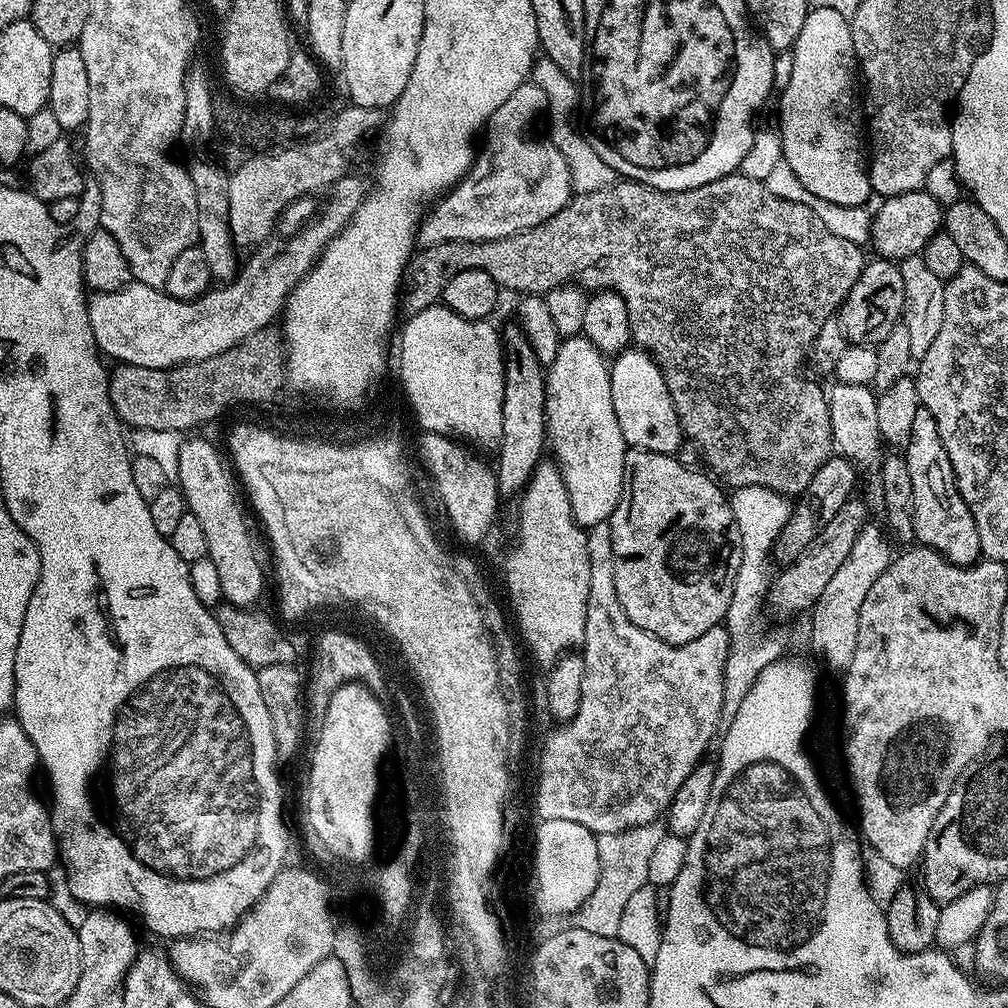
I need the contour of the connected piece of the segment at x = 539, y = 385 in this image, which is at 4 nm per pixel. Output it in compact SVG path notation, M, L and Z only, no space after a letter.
M519 326L503 329L504 349L504 401L502 402L502 438L498 445L500 461L494 464L496 484L501 497L515 497L523 492L528 479L542 462L540 456L546 452L548 427L546 426L546 375L545 365L540 365L541 357L530 346L524 329Z

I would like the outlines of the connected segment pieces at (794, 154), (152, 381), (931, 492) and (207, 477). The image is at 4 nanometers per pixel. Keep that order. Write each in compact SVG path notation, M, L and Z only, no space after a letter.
M813 7L806 23L802 25L796 45L790 51L794 58L794 71L786 90L778 96L778 131L784 147L783 160L790 166L790 170L794 170L794 174L798 174L798 182L802 182L810 194L843 208L867 205L868 196L871 197L873 191L868 177L870 160L866 155L866 136L862 131L862 100L856 97L858 65L849 17L843 16L836 8Z
M269 326L250 334L250 338L238 342L238 346L222 354L214 354L214 358L178 364L175 368L143 368L133 364L117 363L110 372L108 393L120 423L129 429L149 428L159 432L184 434L197 429L194 427L198 424L208 424L211 420L218 419L223 414L224 408L232 408L235 404L253 406L258 399L268 399L268 396L279 387L280 371L284 368L286 368L286 353L282 347L281 329Z
M924 407L914 414L914 428L910 430L910 442L906 449L906 459L910 470L910 482L914 482L914 530L916 540L925 548L933 548L947 560L955 564L974 564L981 559L982 553L978 542L978 526L974 526L974 518L966 506L966 502L958 494L954 470L950 466L950 458L946 458L946 446L942 446L942 438L938 438L938 422L934 422L934 414Z
M198 434L189 435L180 445L178 487L184 494L188 511L198 518L198 522L202 522L202 531L206 533L208 543L208 557L218 570L223 599L240 607L253 607L264 590L264 568L256 557L256 548L248 533L248 520L244 517L244 508L236 493L237 481L229 465L220 461L215 446L194 435Z

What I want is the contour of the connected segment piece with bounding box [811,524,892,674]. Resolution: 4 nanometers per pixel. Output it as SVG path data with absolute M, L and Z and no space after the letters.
M866 524L854 542L852 550L845 562L834 572L826 590L822 590L822 598L818 598L812 616L812 648L820 655L820 660L836 674L843 673L850 666L850 658L854 658L854 645L858 642L858 614L862 610L862 602L866 598L870 586L877 581L884 569L892 561L891 543L882 536L872 524Z

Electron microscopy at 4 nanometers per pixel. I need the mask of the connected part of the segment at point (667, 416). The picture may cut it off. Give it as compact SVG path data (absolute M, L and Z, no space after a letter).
M625 350L611 361L610 371L614 414L618 414L618 426L622 426L625 445L645 448L647 452L679 453L682 441L680 419L655 360L643 350Z

